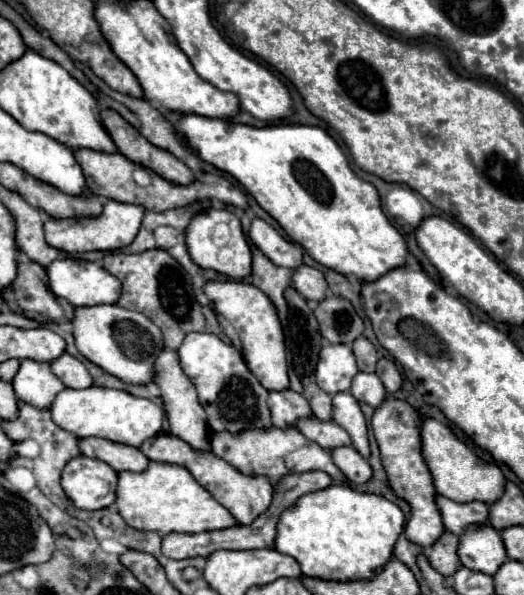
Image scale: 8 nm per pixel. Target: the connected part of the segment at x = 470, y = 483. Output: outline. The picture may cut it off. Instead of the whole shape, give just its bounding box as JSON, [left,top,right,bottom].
[423,418,505,502]

